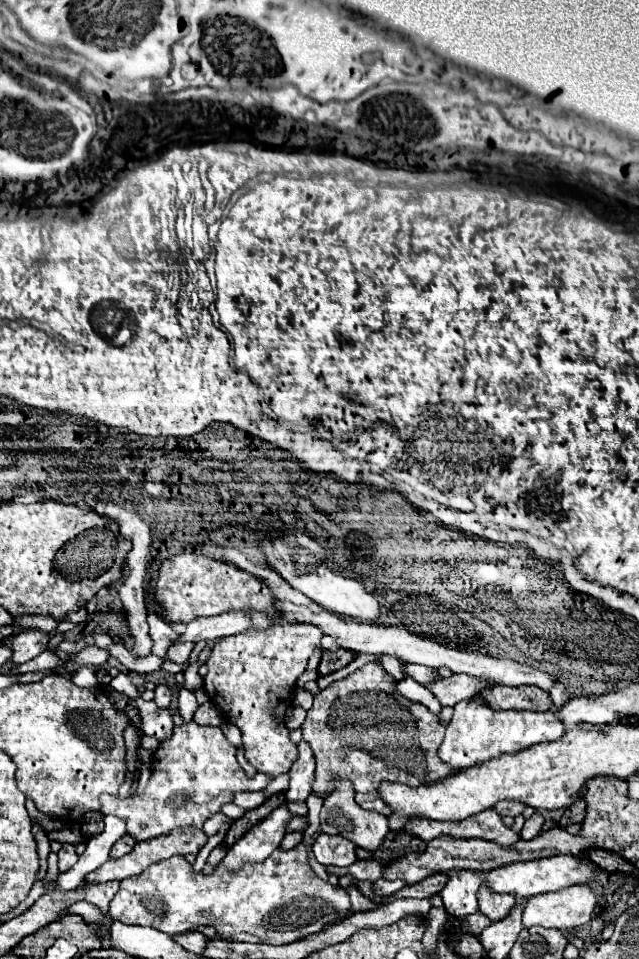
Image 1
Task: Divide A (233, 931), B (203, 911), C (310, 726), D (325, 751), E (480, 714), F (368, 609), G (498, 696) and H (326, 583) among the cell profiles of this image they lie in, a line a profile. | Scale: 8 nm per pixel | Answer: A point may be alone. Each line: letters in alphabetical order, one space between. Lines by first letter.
A B
C D
E
F H
G

